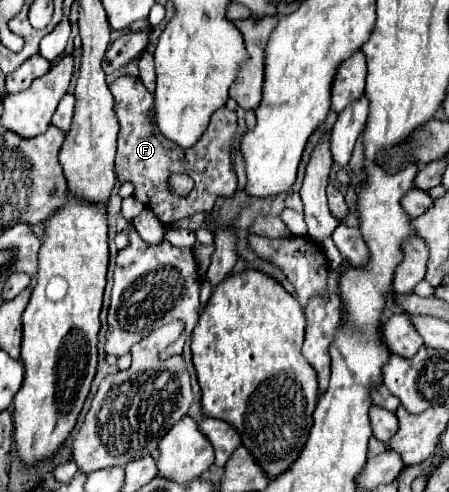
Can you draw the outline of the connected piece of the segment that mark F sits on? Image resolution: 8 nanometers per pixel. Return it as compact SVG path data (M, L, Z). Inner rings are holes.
M121 76L109 84L115 98L113 110L119 122L117 156L115 156L115 178L117 182L131 182L133 196L149 206L163 224L193 216L197 212L209 212L217 198L229 198L237 190L237 176L231 164L231 136L237 128L237 118L213 118L197 146L191 150L179 148L175 142L163 138L155 126L153 114L153 94L143 86L139 78ZM181 172L193 178L195 188L189 196L179 198L167 190L167 180L171 174Z

